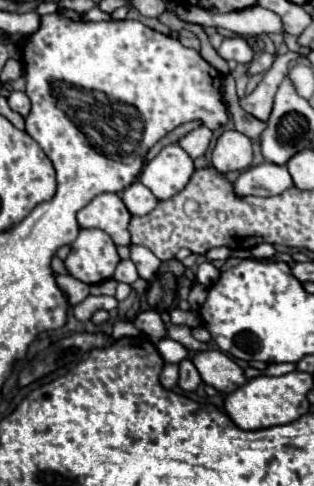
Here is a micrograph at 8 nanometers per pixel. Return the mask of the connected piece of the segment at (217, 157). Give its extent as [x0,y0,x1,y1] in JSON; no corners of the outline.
[212,129,252,173]

